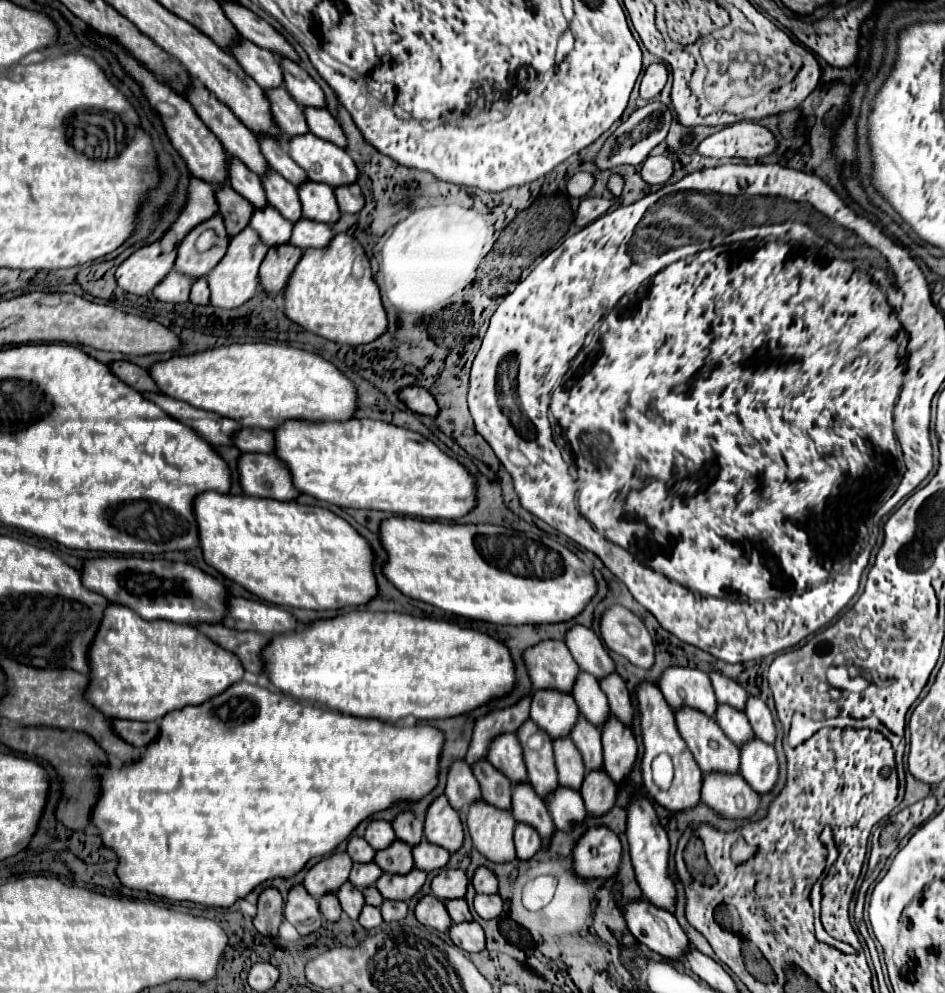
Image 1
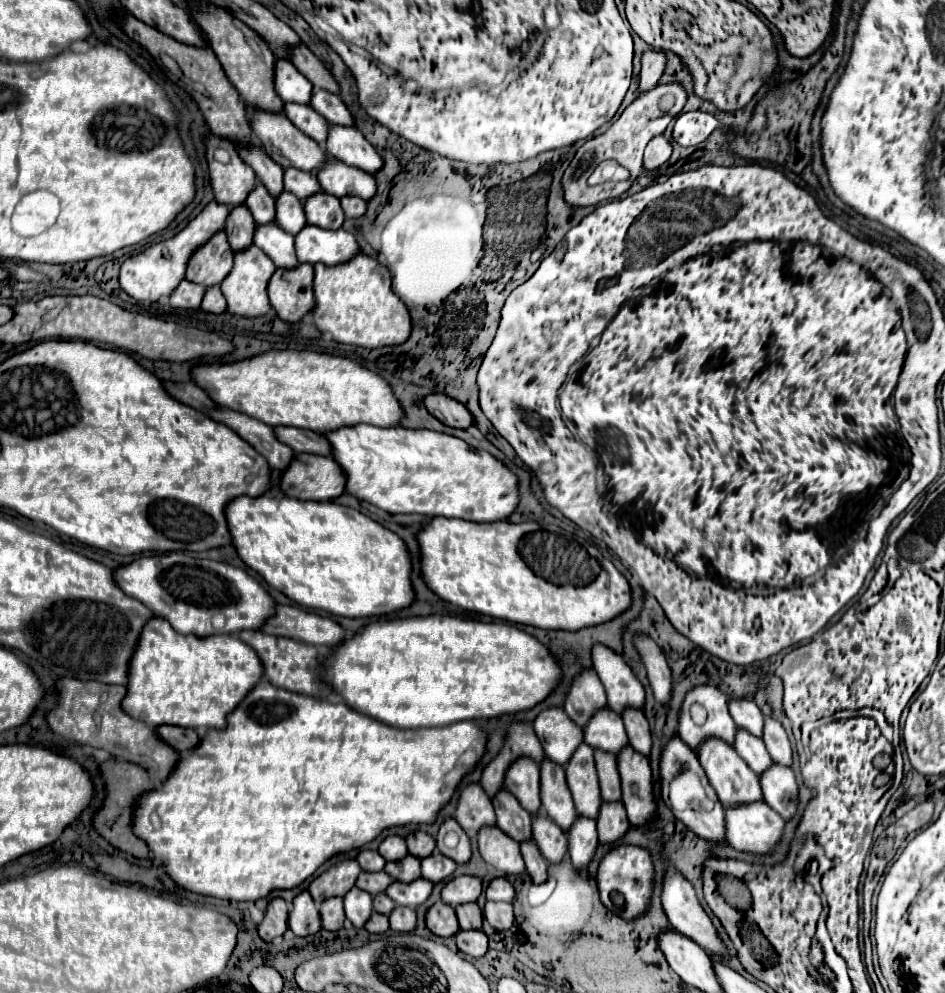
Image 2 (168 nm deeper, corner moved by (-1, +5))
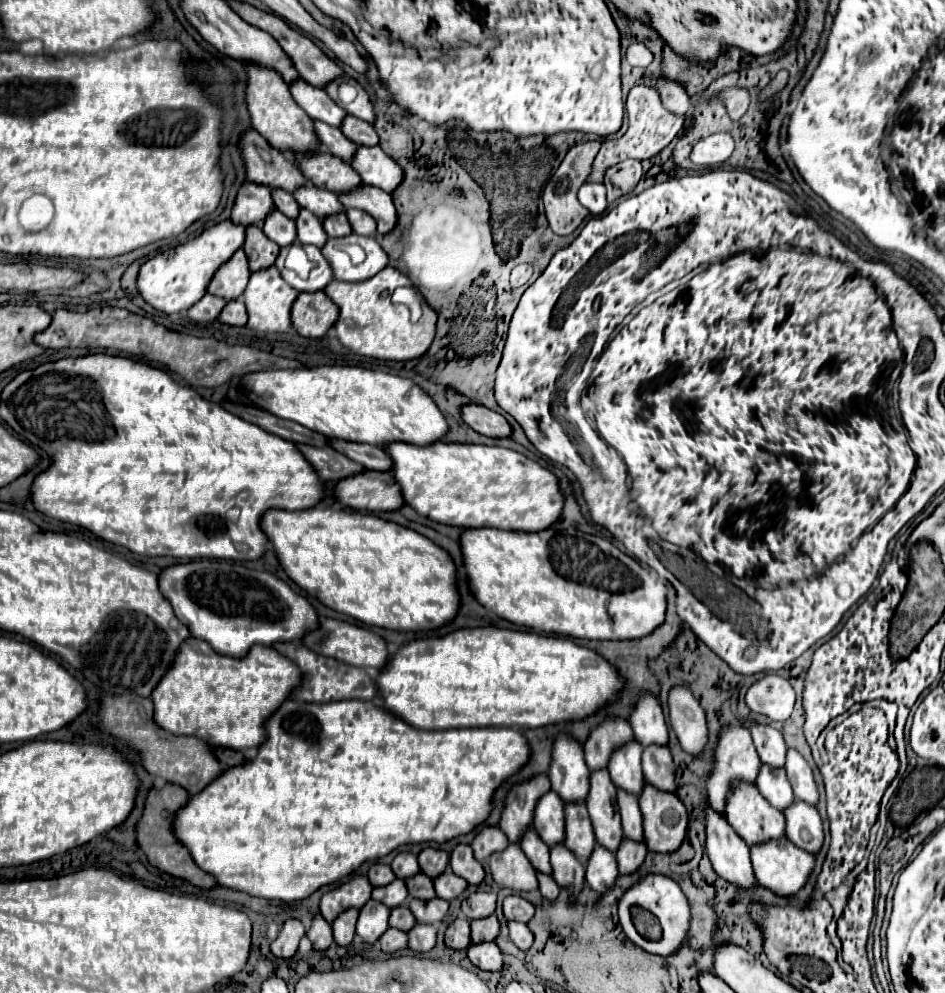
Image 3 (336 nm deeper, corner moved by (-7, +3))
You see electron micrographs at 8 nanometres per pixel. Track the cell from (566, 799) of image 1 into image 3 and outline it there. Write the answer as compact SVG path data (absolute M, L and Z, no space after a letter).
M596 845L586 863L586 883L594 891L604 893L610 885L614 885L616 875L618 875L618 867L614 853L606 851L602 845Z

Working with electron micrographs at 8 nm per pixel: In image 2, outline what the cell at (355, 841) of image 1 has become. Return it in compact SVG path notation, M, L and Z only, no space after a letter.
M370 849L360 851L360 855L356 857L356 861L360 863L362 871L368 871L368 873L382 871L382 869L384 869L384 865L386 865L384 857L380 857L380 853L378 853L378 851L370 851Z

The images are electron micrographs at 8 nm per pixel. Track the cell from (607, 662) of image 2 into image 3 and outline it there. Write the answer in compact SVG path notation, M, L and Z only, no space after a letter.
M642 691L640 699L634 703L630 711L630 727L634 737L646 747L648 743L668 743L668 729L664 723L662 709L652 691Z

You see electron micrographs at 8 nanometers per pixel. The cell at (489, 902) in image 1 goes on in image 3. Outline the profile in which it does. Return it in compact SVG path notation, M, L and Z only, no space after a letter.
M508 921L508 935L510 935L510 941L520 949L528 949L534 939L532 933L528 931L528 927L518 921Z

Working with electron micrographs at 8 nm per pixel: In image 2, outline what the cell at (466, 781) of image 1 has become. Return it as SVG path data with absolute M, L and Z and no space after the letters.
M470 785L462 791L458 809L456 809L456 821L460 827L468 833L468 837L474 841L478 831L482 827L494 827L496 825L496 815L492 801L484 793L480 785Z

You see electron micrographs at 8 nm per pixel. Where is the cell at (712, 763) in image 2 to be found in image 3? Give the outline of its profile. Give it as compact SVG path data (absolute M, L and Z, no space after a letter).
M748 781L732 783L730 793L726 795L726 819L748 845L784 835L784 815L776 807L770 807L770 803L762 799L762 793L758 791L758 787Z

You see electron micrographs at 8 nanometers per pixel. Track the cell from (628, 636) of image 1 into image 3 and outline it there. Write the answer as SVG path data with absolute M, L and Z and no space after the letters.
M674 685L668 693L670 725L684 751L698 755L708 739L706 717L686 685Z

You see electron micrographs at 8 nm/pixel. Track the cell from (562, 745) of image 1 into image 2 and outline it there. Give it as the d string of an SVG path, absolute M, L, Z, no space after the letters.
M582 743L580 749L576 749L576 757L572 757L572 763L568 763L568 769L566 769L566 781L572 793L576 811L582 817L598 819L602 797L600 797L596 761L590 745Z

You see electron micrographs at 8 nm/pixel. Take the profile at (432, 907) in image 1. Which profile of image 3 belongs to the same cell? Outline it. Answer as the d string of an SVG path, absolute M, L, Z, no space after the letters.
M464 917L454 919L452 925L448 925L446 935L444 935L444 943L452 949L466 949L472 939L470 939L470 923Z

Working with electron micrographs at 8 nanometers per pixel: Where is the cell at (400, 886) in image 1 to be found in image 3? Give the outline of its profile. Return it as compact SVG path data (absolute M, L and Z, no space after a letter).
M438 897L426 903L422 903L422 899L408 899L408 907L420 923L440 923L448 911L448 903Z

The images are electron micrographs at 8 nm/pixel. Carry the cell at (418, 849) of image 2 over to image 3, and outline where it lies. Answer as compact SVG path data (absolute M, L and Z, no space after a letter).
M426 847L418 855L418 863L420 863L420 871L434 879L436 875L440 875L442 871L448 869L448 853L442 849Z

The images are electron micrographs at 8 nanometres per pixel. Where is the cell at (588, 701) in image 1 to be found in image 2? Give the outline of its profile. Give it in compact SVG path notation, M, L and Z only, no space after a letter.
M604 709L588 723L588 729L584 729L584 741L594 749L618 757L618 753L628 745L628 735L620 715L612 709Z

